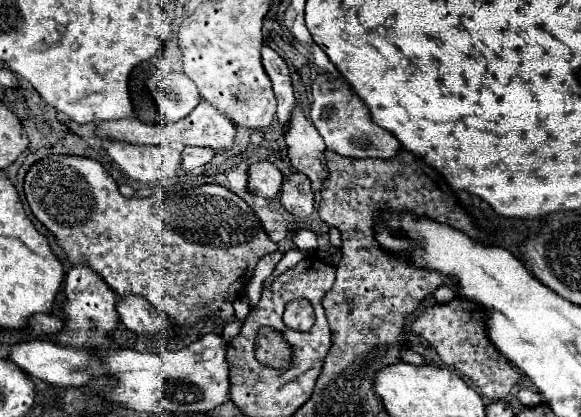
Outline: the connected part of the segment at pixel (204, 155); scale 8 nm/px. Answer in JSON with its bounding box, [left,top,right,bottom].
[182,146,214,170]

